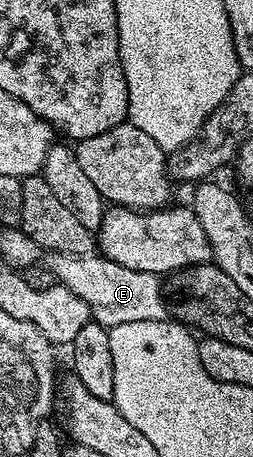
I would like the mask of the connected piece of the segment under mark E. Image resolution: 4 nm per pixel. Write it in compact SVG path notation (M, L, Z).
M51 252L45 253L42 258L42 264L53 273L56 277L57 283L66 288L70 288L70 292L74 292L74 296L78 296L82 300L86 300L91 317L99 322L101 326L114 328L118 324L134 324L134 320L165 320L169 317L170 306L164 303L164 290L160 287L161 279L150 272L134 272L134 268L122 268L122 264L114 264L114 260L105 258L99 253L93 252L91 254L53 254Z

